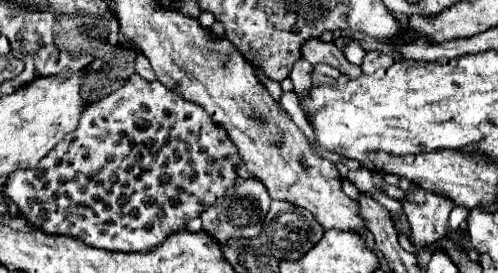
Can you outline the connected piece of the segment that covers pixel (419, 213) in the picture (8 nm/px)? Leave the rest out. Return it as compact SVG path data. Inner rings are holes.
M419 187L408 192L402 206L412 228L412 244L416 250L424 250L446 236L448 216L454 208L448 198Z

